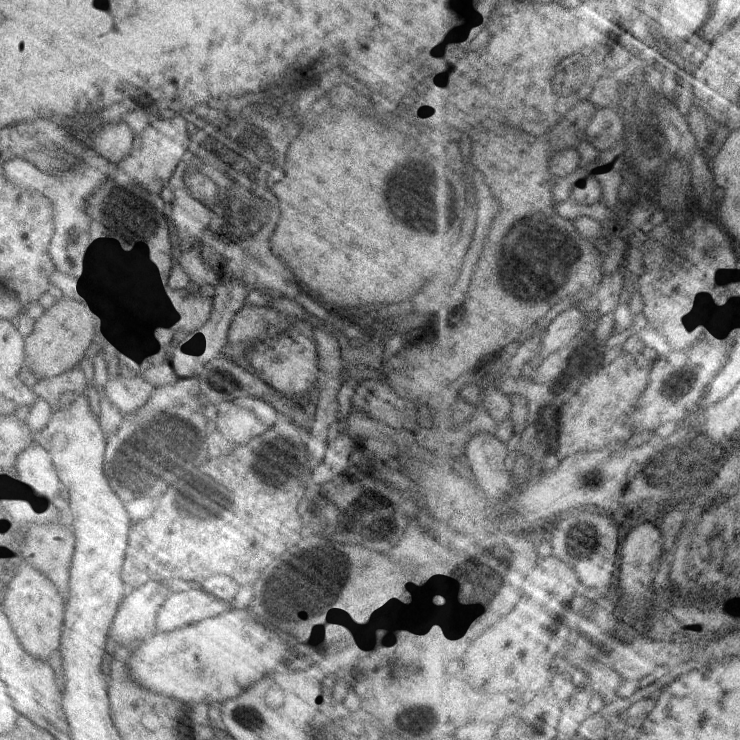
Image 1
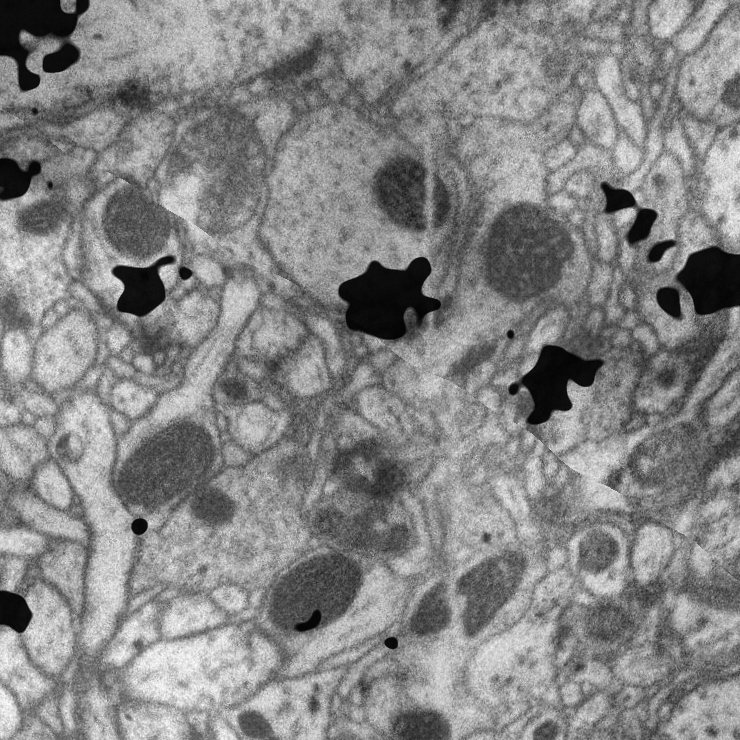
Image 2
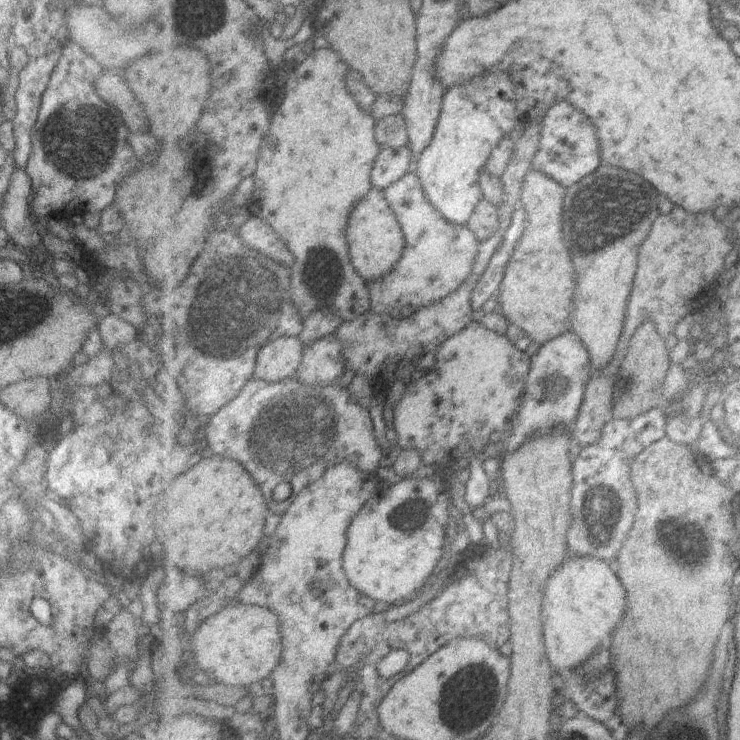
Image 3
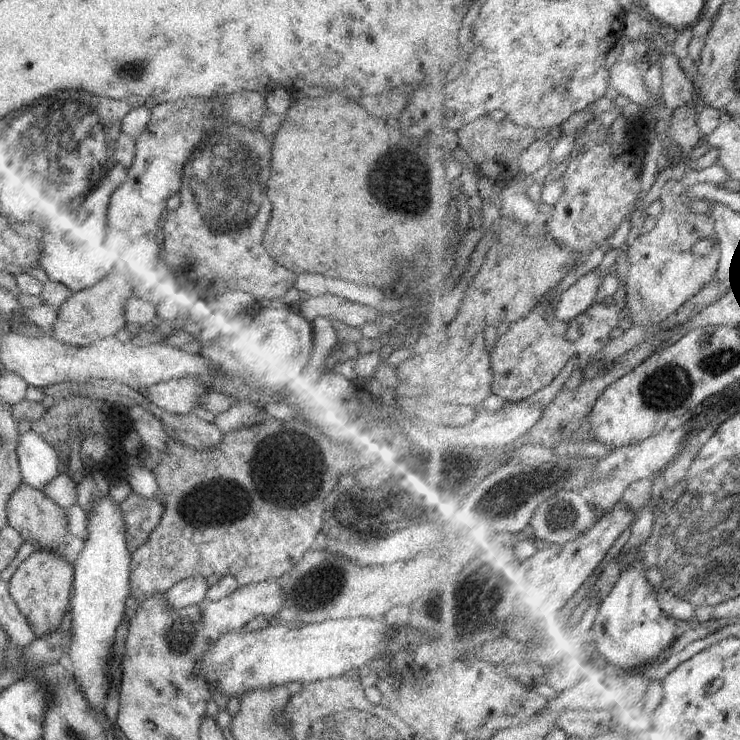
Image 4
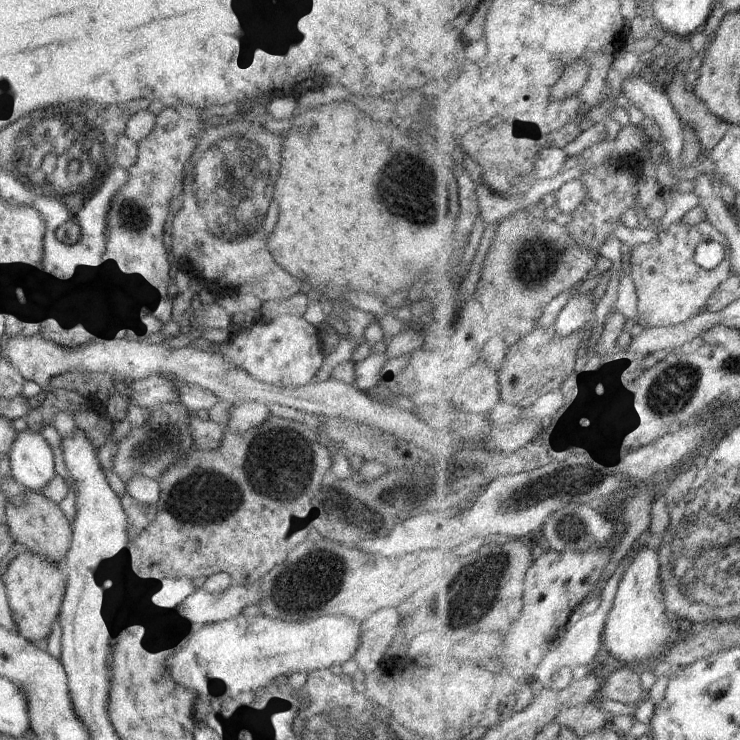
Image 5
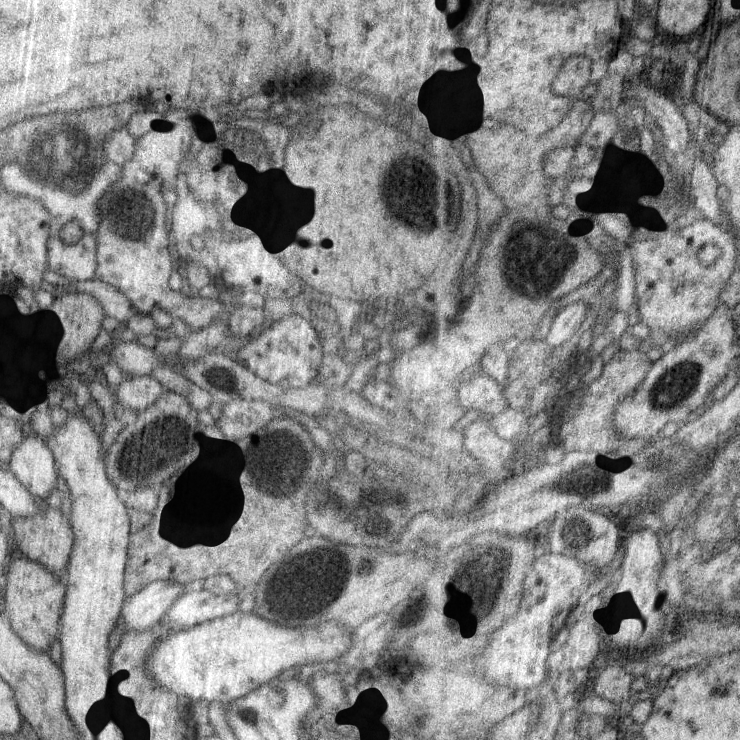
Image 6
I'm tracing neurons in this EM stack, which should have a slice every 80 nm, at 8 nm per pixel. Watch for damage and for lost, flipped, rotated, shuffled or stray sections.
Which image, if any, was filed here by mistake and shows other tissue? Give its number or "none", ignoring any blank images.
3

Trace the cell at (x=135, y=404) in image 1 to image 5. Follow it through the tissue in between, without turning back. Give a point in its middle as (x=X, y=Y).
(x=154, y=390)

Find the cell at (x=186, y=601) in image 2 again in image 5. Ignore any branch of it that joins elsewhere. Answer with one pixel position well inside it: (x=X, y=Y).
(x=200, y=607)

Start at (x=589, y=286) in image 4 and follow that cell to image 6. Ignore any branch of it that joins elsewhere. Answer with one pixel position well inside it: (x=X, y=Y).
(x=572, y=319)

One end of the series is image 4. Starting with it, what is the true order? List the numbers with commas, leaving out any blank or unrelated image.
4, 5, 6, 1, 2

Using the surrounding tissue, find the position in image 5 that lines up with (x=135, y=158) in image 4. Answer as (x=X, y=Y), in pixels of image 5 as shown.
(x=141, y=163)

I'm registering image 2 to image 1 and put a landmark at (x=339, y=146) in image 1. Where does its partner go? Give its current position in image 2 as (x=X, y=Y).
(x=328, y=139)

